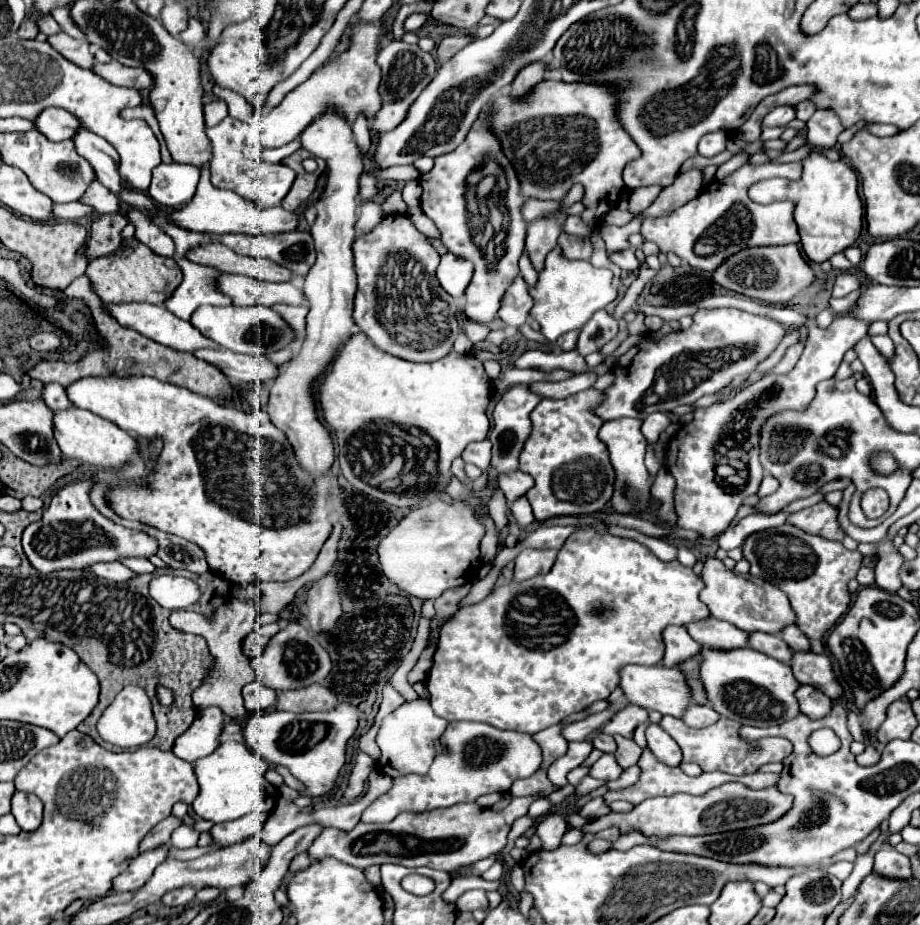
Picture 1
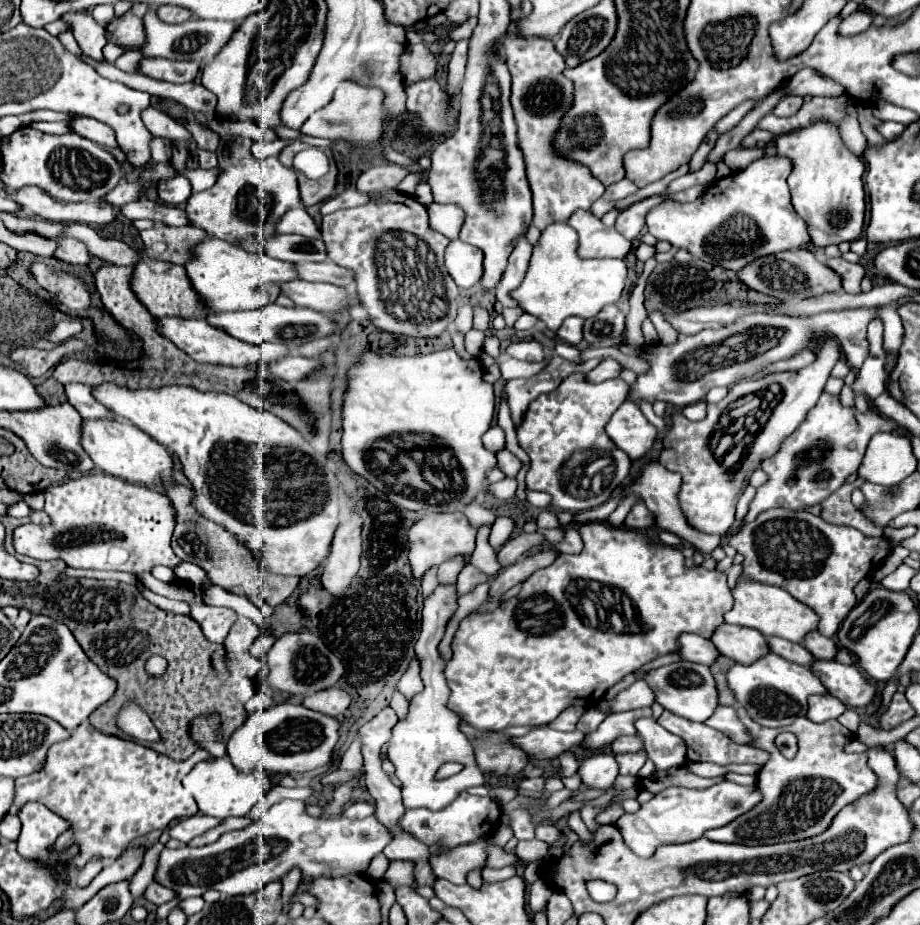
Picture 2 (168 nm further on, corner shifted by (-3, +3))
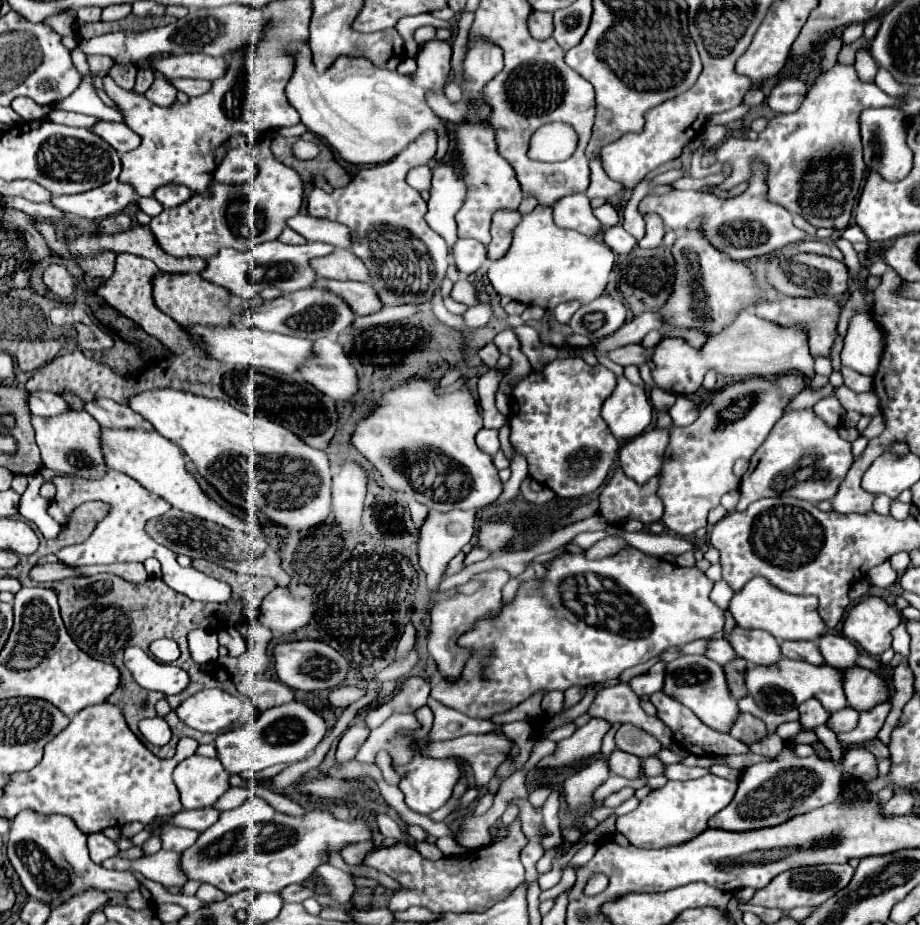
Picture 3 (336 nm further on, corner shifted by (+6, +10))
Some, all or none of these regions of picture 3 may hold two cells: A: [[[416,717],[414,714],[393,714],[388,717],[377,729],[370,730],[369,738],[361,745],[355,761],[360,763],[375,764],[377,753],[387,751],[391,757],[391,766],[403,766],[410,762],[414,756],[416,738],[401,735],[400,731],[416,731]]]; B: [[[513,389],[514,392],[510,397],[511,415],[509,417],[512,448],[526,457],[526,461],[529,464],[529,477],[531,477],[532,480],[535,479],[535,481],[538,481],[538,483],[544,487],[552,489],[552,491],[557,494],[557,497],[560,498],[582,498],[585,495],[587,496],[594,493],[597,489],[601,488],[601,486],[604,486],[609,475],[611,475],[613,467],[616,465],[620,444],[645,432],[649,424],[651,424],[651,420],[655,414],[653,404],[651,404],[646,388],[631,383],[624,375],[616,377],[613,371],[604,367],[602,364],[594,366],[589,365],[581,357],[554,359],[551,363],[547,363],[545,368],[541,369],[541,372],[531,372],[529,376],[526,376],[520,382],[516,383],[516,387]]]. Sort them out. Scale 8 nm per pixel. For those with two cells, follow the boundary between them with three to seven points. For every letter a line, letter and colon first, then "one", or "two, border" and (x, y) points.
A: one
B: two, border (616, 377), (614, 389), (602, 403), (600, 414), (609, 431), (621, 442)

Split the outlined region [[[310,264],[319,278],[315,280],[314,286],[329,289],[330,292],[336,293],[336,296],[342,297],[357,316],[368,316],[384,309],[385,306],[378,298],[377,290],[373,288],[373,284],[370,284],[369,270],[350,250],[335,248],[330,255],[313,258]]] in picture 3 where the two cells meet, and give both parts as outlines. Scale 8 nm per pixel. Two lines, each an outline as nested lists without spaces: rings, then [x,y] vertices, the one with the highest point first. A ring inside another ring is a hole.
[[[335,248],[330,255],[313,258],[310,264],[319,279],[370,283],[369,270],[363,261],[347,249]]]
[[[320,278],[315,280],[314,286],[329,289],[330,292],[336,293],[336,296],[342,297],[357,316],[368,316],[385,307],[378,298],[377,290],[370,283]]]

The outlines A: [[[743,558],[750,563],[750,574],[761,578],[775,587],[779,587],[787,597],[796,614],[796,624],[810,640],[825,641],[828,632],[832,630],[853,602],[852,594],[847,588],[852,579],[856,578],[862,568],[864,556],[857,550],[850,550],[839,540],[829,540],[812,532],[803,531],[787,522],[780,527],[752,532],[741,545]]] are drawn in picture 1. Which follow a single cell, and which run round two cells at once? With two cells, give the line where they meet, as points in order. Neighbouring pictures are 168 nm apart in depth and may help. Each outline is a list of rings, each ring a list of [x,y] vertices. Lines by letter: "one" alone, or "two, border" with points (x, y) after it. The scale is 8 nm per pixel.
A: one

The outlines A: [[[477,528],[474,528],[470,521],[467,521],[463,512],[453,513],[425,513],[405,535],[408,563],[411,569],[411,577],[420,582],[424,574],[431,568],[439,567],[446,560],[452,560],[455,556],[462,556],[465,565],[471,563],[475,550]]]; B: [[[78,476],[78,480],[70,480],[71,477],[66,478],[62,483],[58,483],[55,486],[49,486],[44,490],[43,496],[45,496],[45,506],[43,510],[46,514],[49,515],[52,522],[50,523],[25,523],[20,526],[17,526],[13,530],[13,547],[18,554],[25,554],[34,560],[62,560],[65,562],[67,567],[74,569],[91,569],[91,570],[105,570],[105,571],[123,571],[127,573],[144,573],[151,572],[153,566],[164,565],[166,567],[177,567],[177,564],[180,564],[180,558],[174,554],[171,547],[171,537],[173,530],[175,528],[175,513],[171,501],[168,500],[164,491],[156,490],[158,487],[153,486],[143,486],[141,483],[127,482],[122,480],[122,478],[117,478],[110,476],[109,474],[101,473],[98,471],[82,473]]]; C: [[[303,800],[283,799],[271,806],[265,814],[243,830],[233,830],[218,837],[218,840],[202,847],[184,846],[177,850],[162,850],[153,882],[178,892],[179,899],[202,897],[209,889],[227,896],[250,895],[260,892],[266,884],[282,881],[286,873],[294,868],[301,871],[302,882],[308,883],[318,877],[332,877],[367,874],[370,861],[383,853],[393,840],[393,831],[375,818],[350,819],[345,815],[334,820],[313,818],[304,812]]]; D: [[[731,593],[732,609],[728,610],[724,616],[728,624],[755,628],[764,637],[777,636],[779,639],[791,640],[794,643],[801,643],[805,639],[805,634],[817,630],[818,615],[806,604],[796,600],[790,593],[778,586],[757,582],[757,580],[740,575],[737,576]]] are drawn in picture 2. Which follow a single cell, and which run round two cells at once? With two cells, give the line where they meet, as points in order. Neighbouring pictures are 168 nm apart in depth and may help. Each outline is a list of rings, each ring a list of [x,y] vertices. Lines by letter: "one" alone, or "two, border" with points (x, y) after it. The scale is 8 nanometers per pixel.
A: one
B: one
C: one
D: one

